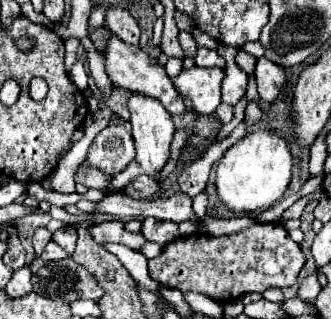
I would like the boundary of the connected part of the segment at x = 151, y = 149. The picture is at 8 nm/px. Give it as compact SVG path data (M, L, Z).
M131 94L129 100L127 100L127 106L129 106L129 112L131 112L131 126L133 126L133 140L135 140L135 150L137 150L137 156L135 160L119 174L111 180L109 188L119 190L123 188L123 180L131 180L139 174L147 174L151 178L157 178L157 172L165 166L167 162L167 156L169 156L169 144L171 144L171 136L175 132L175 124L173 124L173 118L171 114L163 108L163 104L155 98L149 98L145 94Z

